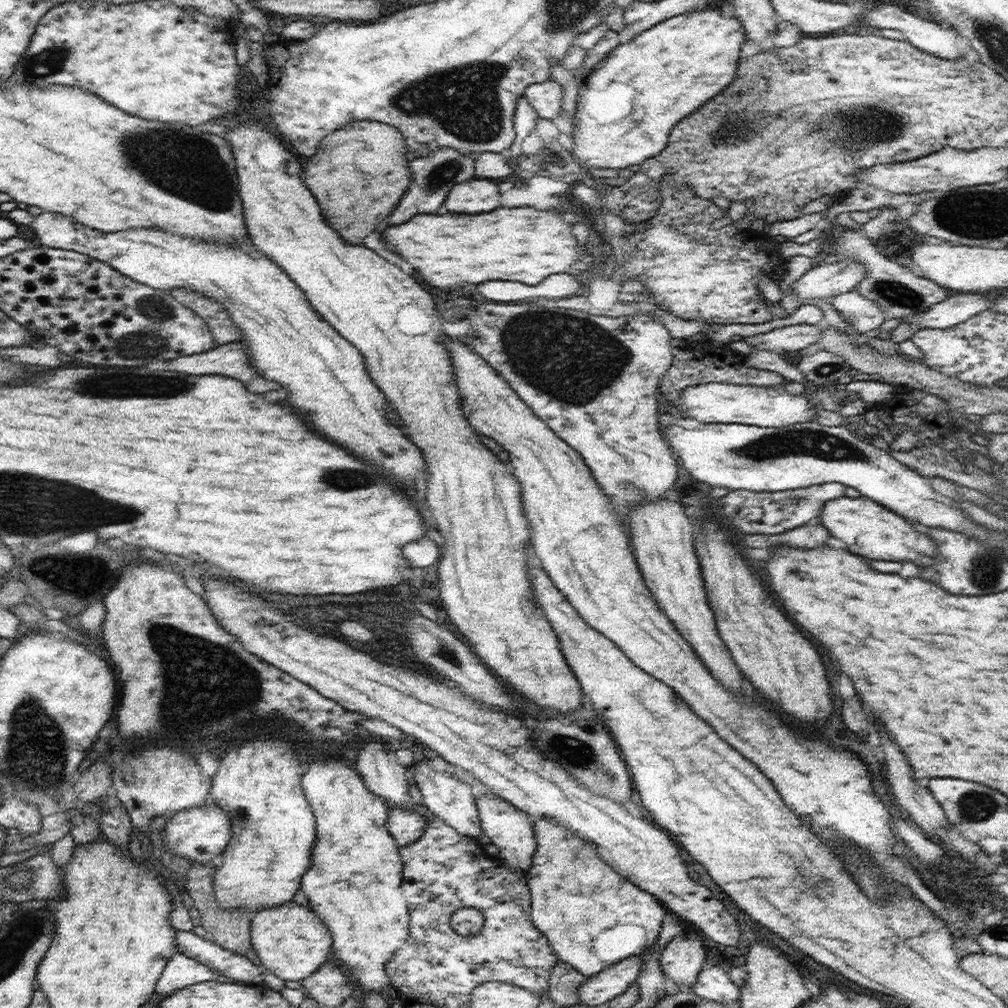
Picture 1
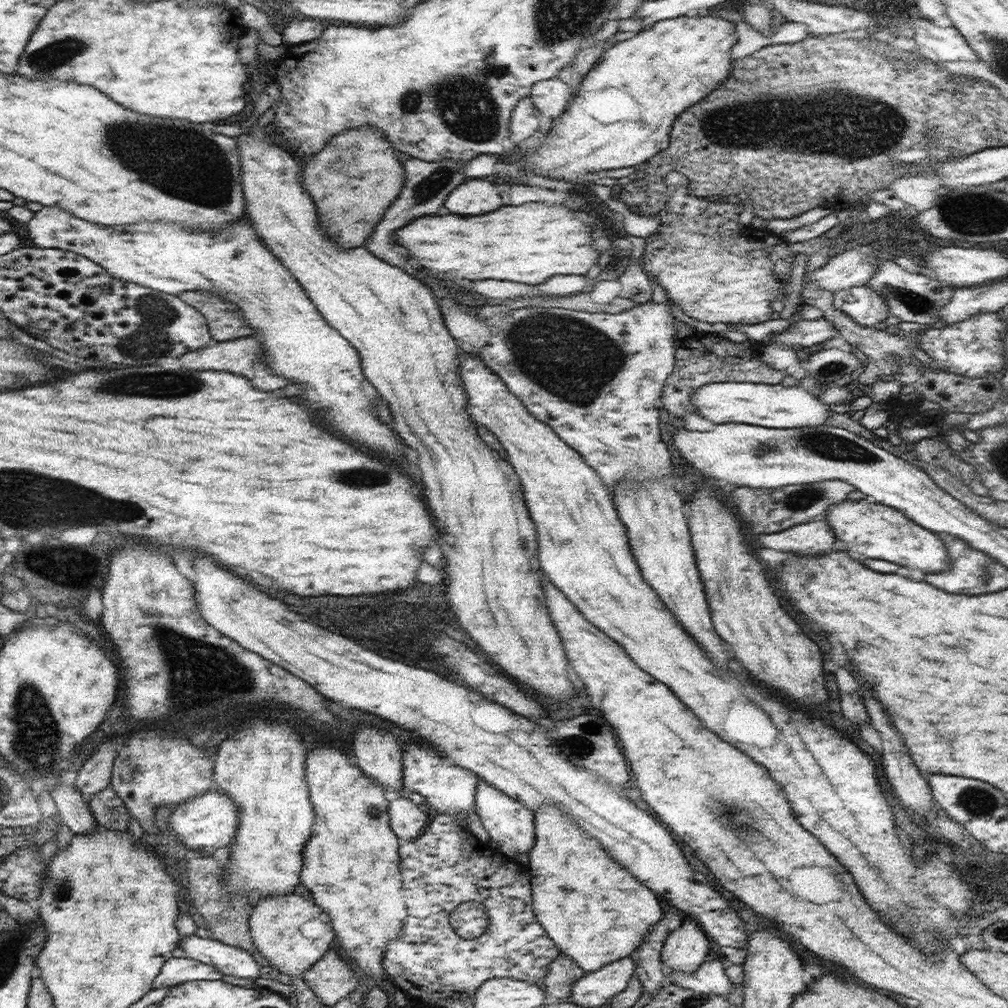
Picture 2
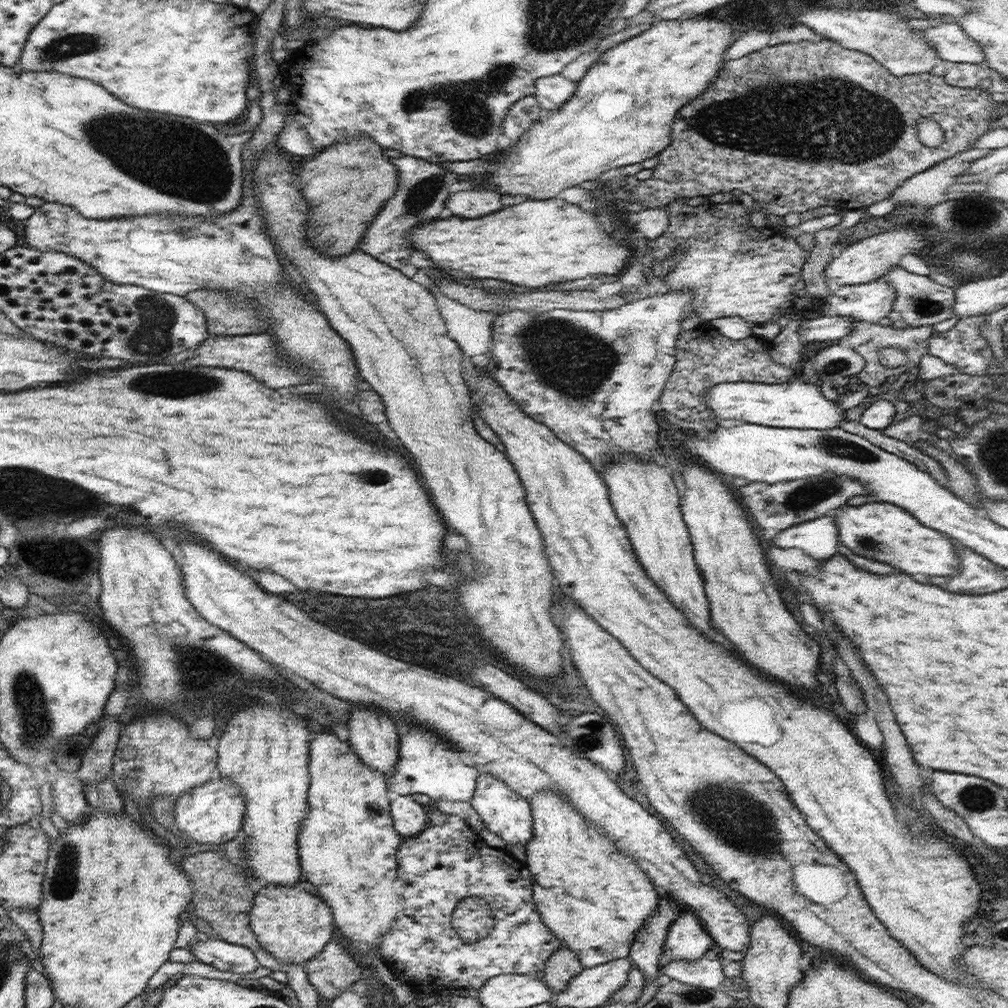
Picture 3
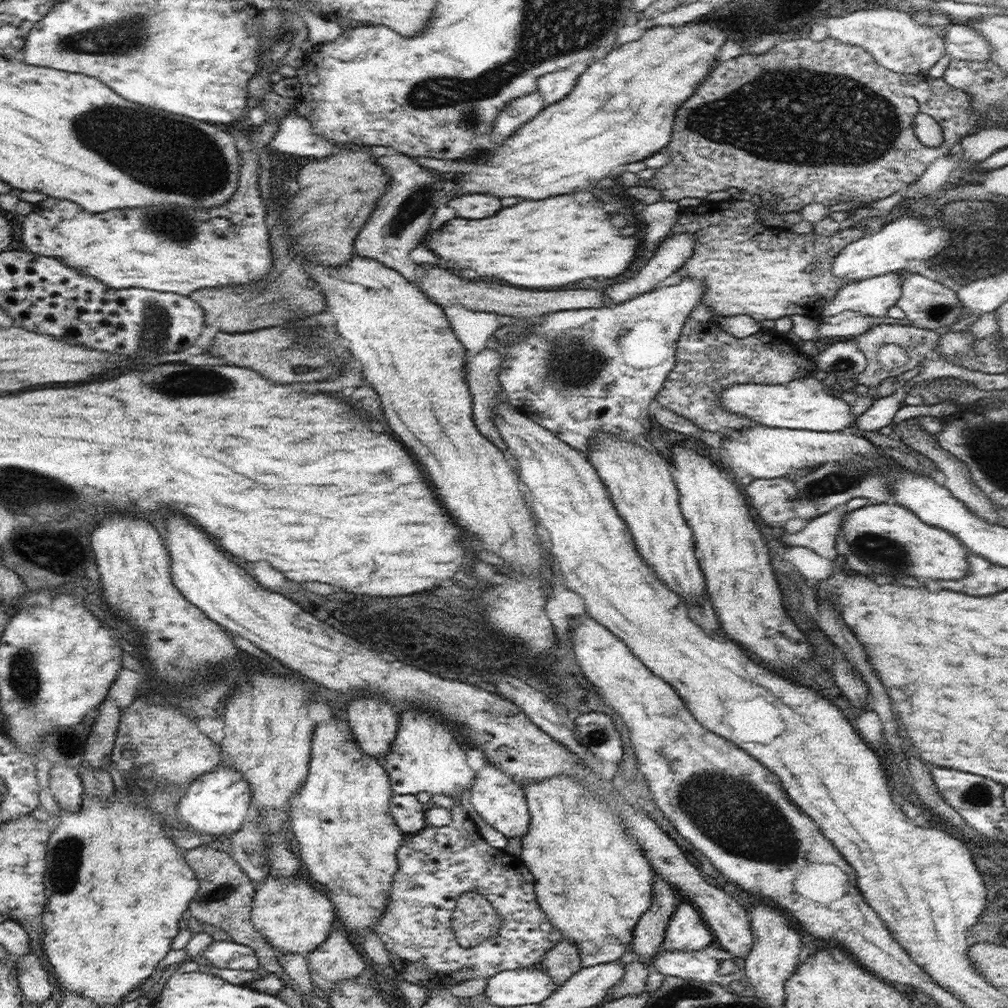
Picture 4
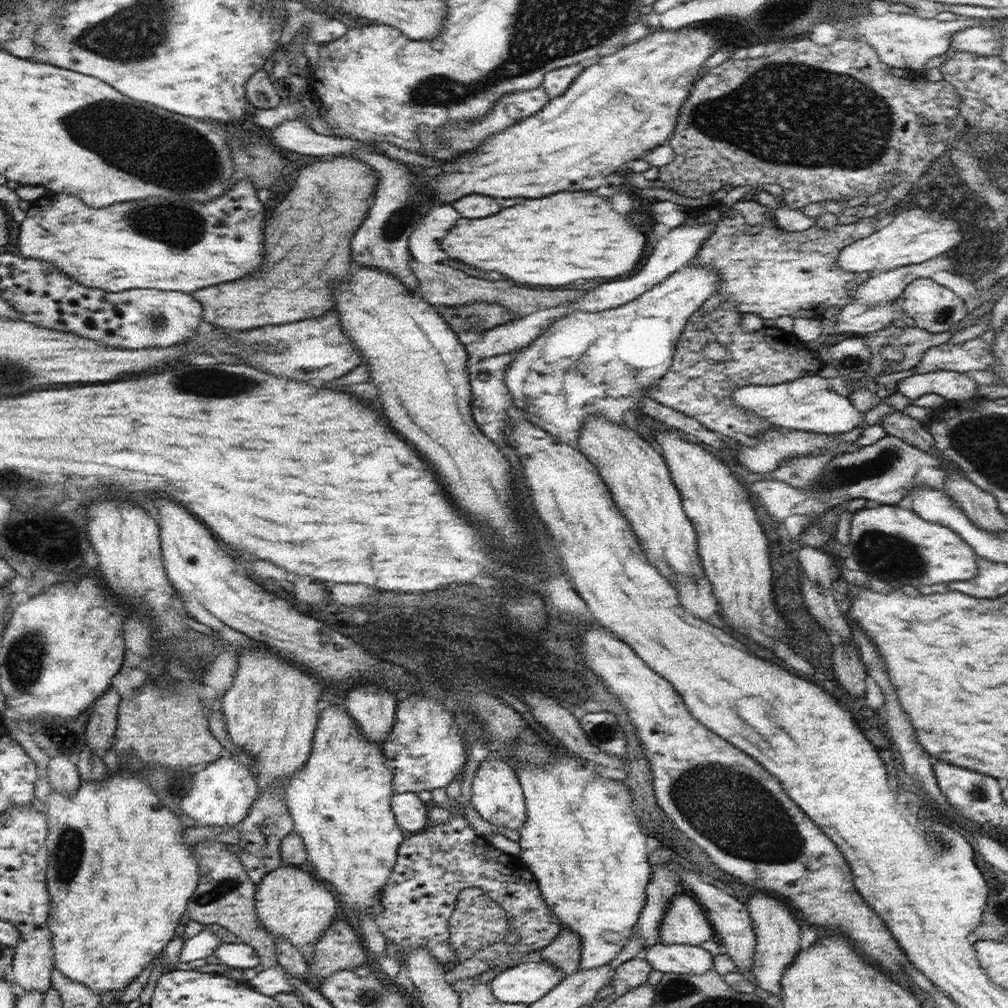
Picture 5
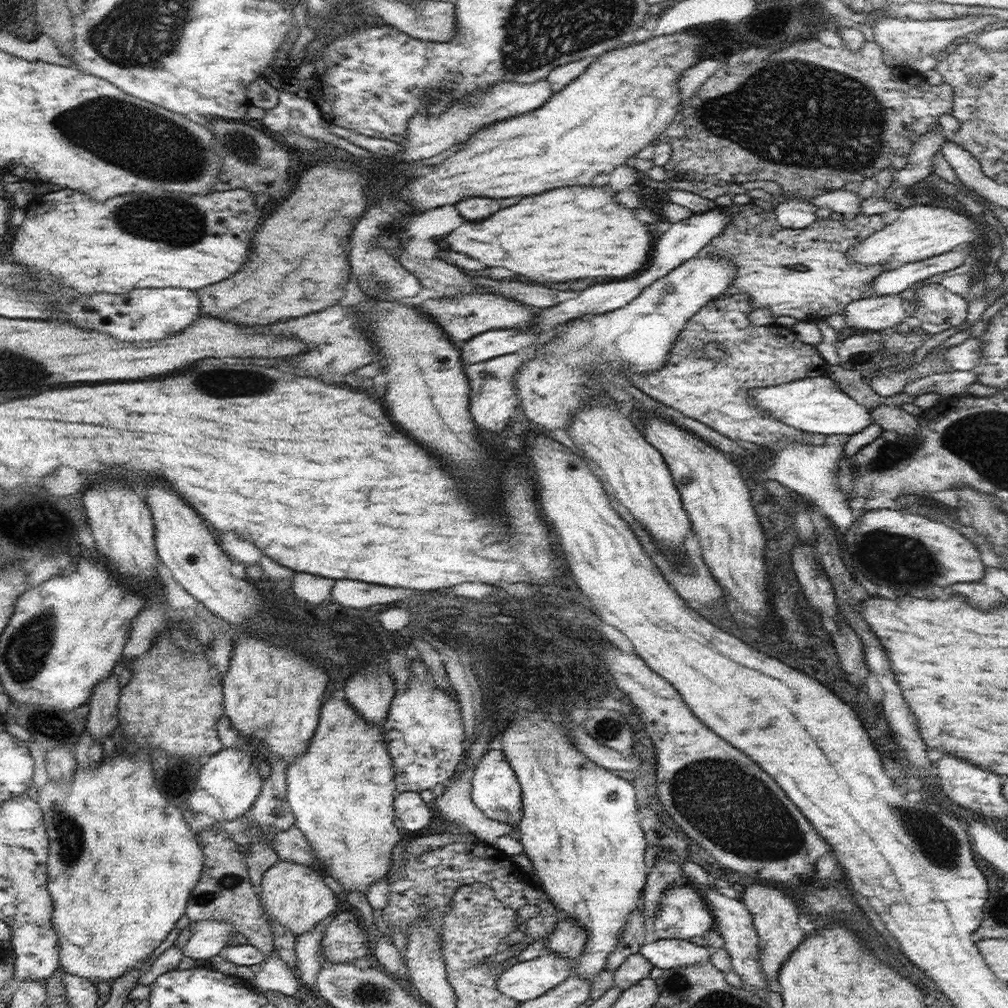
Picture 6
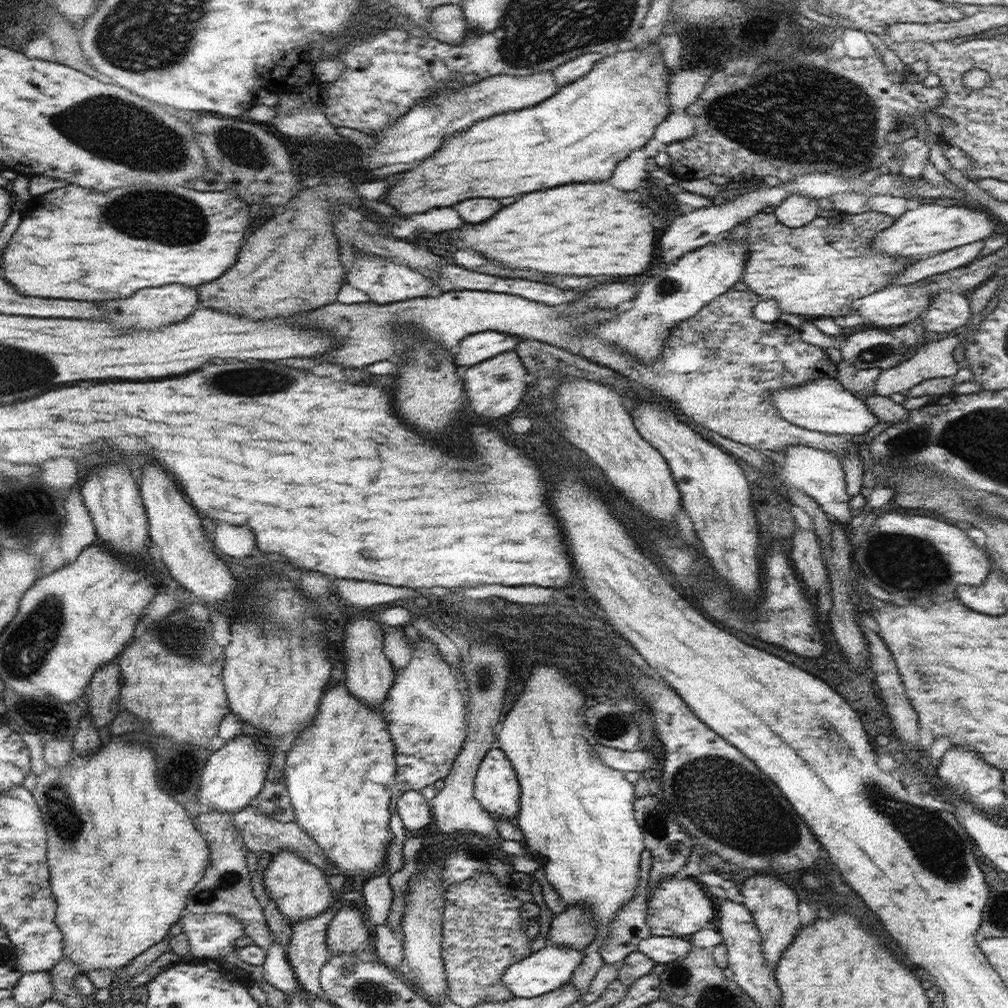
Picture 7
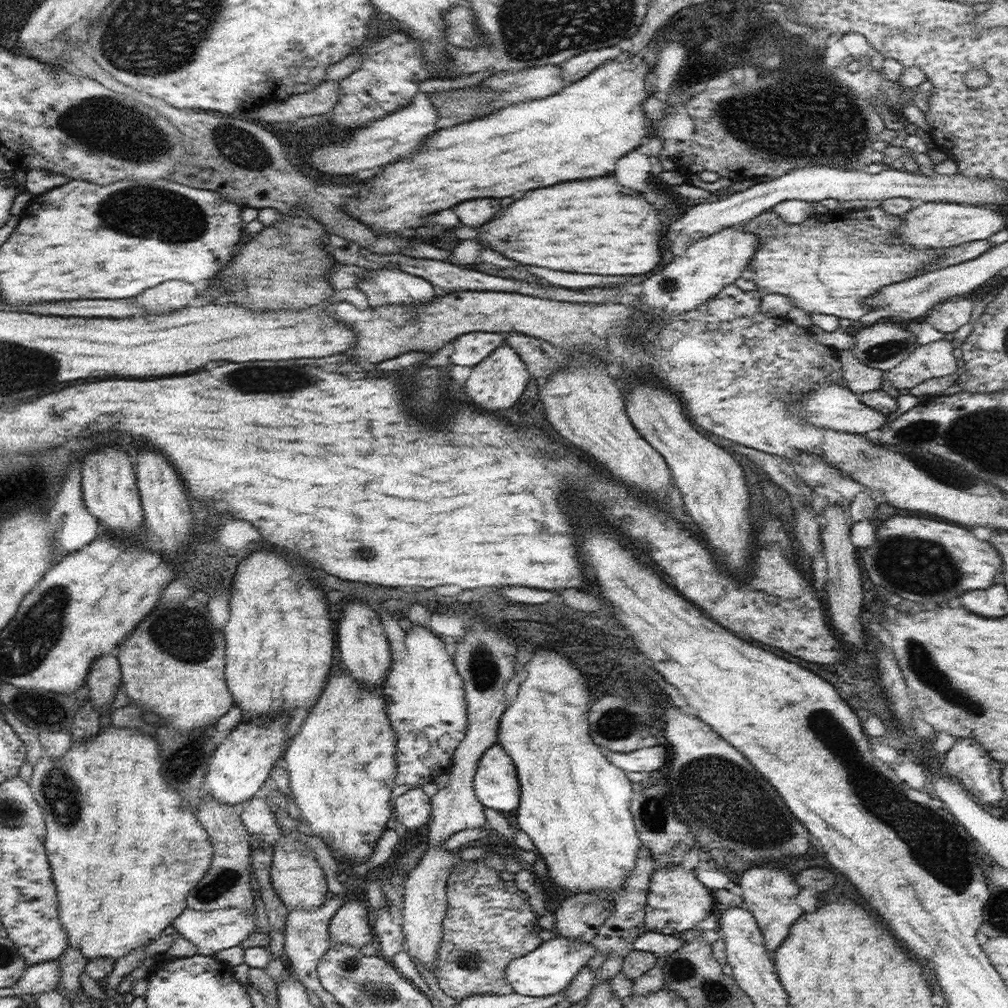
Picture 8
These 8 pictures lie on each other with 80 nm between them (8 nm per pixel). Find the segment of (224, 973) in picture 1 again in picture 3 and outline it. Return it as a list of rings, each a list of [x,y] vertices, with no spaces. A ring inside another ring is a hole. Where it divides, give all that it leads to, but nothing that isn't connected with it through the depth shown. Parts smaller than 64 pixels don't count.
[[[218,937],[195,942],[189,949],[200,962],[211,964],[220,970],[250,974],[259,967],[252,950]]]

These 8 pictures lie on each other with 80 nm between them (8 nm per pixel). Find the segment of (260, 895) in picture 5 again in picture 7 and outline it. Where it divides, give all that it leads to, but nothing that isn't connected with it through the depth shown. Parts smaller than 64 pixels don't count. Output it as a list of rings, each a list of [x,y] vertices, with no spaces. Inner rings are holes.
[[[283,850],[274,854],[263,874],[267,896],[273,898],[278,910],[284,918],[287,918],[289,924],[297,922],[301,918],[318,916],[331,907],[337,897],[334,890],[328,885],[326,877],[320,868],[304,860],[293,850]]]

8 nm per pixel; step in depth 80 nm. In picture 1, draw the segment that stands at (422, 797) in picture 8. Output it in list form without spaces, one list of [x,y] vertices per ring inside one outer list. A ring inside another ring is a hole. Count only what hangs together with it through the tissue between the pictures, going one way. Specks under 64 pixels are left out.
[[[399,806],[389,809],[387,822],[388,830],[399,847],[416,842],[428,825],[426,818],[417,811],[408,807],[402,810]]]

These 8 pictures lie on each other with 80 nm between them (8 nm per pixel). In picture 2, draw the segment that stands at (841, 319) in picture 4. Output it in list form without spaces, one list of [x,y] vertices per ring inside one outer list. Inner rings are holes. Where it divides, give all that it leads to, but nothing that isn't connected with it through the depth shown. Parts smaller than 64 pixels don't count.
[[[824,317],[818,320],[800,319],[780,332],[780,334],[775,334],[774,338],[766,340],[761,346],[782,343],[782,345],[797,350],[824,343],[835,336],[839,336],[835,326]]]

